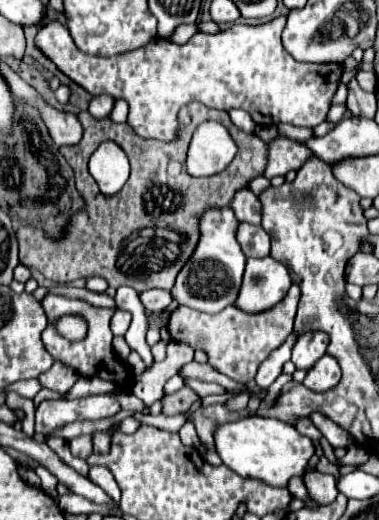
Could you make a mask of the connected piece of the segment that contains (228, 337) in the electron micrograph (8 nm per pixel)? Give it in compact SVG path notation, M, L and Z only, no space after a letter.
M292 285L290 293L286 295L286 301L282 301L282 305L276 305L274 309L270 309L270 313L248 315L248 313L242 313L240 309L236 309L234 305L230 305L216 315L208 315L202 311L194 311L190 307L178 307L170 315L168 329L170 329L170 335L174 341L188 343L194 349L198 347L198 341L202 341L202 345L206 345L206 351L208 351L208 359L210 359L208 363L214 369L218 369L220 373L224 373L230 379L244 385L250 379L254 379L260 363L274 349L278 349L290 335L290 329L294 325L296 305L298 305L298 287Z

